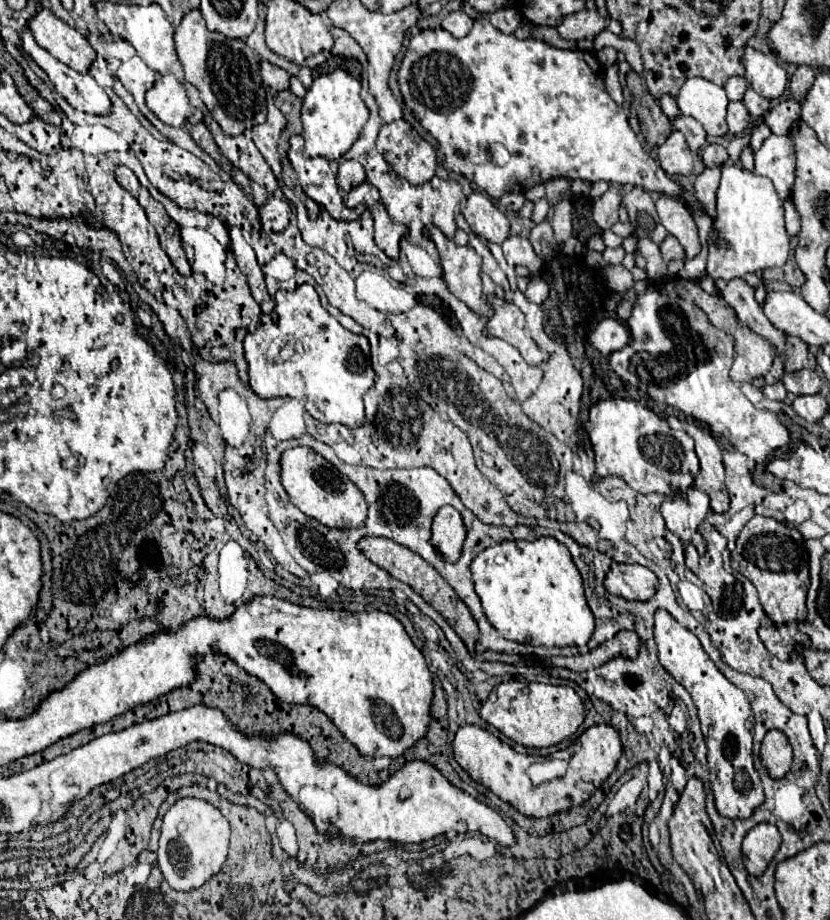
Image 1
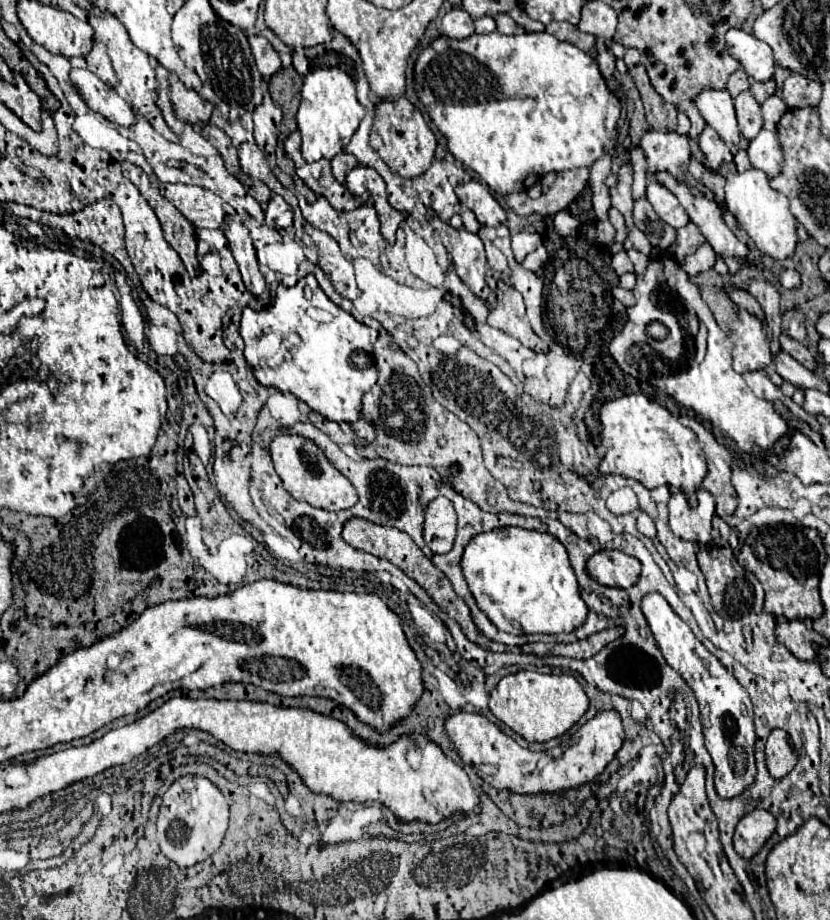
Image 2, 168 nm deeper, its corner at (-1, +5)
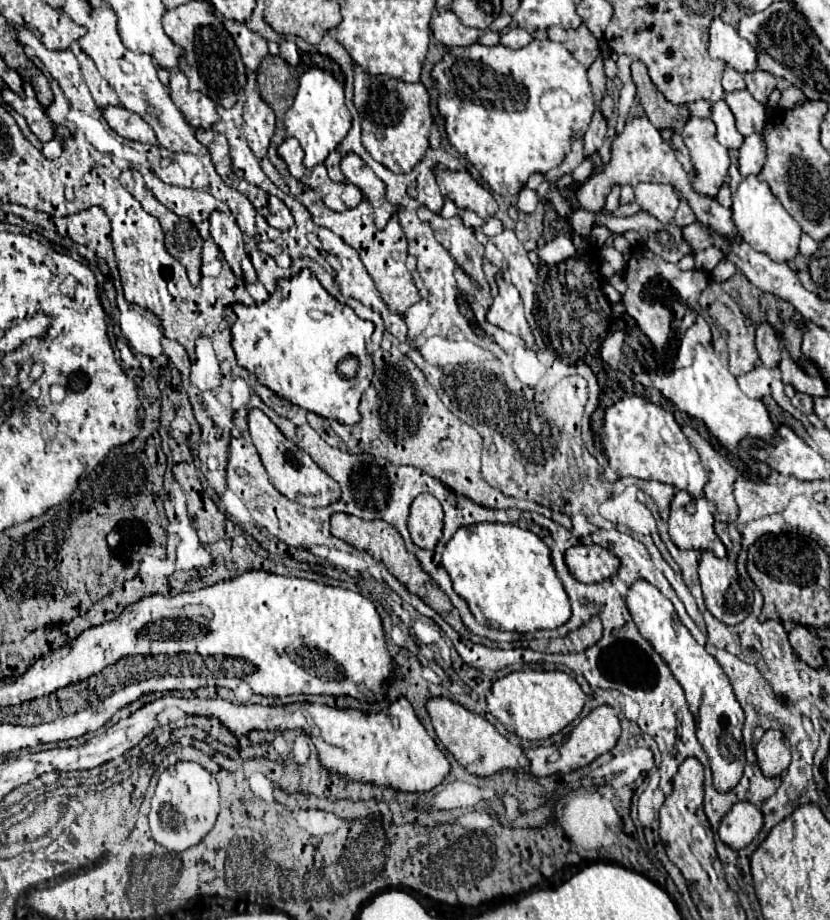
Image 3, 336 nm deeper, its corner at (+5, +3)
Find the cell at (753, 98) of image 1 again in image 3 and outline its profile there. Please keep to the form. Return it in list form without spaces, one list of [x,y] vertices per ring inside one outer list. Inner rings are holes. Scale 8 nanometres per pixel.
[[[755,70],[745,74],[745,82],[747,82],[747,90],[749,94],[757,100],[757,102],[765,102],[769,98],[769,94],[775,90],[775,76],[763,70]]]

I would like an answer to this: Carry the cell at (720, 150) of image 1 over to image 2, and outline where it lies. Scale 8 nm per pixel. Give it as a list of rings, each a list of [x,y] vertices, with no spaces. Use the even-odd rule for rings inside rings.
[[[705,126],[705,130],[699,134],[699,148],[703,152],[705,164],[711,170],[719,170],[721,164],[733,162],[733,154],[729,152],[725,142],[719,138],[719,134],[711,126]]]

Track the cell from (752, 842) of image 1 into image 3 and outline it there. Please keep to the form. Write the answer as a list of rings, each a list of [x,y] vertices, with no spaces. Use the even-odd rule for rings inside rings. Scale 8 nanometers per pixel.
[[[739,802],[721,820],[719,836],[731,850],[743,850],[749,846],[763,826],[763,814],[749,802]]]

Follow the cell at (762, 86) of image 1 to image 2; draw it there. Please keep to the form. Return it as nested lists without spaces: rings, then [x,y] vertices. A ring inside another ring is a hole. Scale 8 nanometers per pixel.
[[[731,28],[725,34],[725,46],[729,54],[739,60],[745,72],[757,82],[767,82],[773,78],[773,52],[765,42],[757,40],[753,34],[743,32],[741,28]]]

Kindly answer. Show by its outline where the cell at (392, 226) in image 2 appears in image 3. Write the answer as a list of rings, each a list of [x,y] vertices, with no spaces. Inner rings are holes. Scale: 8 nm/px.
[[[347,154],[341,160],[341,172],[347,178],[347,182],[355,184],[363,192],[363,196],[373,204],[373,208],[381,212],[381,214],[377,212],[377,218],[381,218],[381,220],[375,220],[375,224],[379,230],[383,230],[385,224],[389,222],[389,218],[397,212],[397,208],[385,200],[385,184],[355,154]]]

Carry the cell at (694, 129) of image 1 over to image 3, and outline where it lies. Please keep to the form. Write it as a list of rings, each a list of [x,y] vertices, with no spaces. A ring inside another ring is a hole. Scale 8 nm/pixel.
[[[697,100],[697,102],[693,102],[693,104],[687,106],[687,108],[689,108],[691,116],[697,116],[697,118],[709,118],[709,116],[711,116],[711,112],[709,112],[711,104],[705,102],[705,100]]]

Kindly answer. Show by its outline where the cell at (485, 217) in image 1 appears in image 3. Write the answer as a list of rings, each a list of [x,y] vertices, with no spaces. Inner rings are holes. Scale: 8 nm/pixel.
[[[439,166],[435,168],[437,184],[441,194],[455,202],[459,210],[473,210],[481,218],[495,216],[497,202],[487,188],[477,184],[469,172],[445,172]]]

